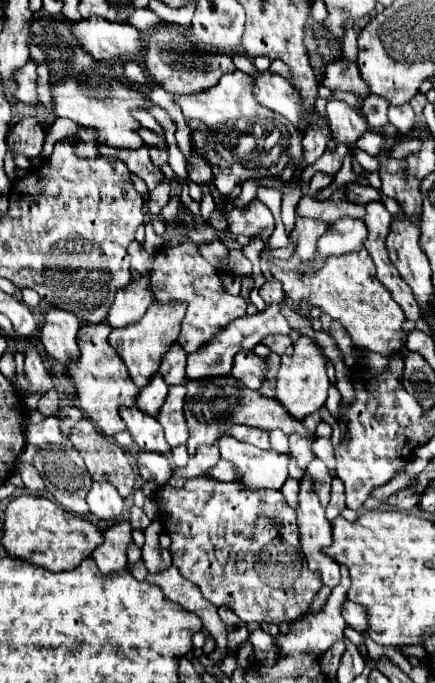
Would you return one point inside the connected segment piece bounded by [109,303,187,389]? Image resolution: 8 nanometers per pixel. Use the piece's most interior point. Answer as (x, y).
(141, 345)

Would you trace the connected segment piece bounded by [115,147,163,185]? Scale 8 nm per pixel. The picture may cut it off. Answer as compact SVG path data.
M139 147L139 149L117 149L115 157L119 157L119 161L123 161L129 171L137 177L141 177L147 185L157 185L159 179L163 177L157 167L151 163L147 147Z

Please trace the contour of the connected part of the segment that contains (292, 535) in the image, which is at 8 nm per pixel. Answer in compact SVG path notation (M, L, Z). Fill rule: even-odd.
M201 475L189 479L181 489L163 485L155 495L155 501L159 507L159 521L171 537L169 551L173 553L173 565L183 573L183 577L195 583L203 597L207 597L215 607L227 605L245 623L267 621L277 625L283 621L295 621L309 611L313 597L323 583L321 577L309 571L303 561L303 551L299 549L299 527L295 525L295 509L285 503L285 497L279 491L249 491L235 481L221 483Z

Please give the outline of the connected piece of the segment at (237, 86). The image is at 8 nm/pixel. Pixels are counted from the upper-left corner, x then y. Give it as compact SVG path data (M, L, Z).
M241 71L223 75L221 81L209 91L203 91L197 95L175 95L175 103L181 107L185 121L197 119L205 127L217 127L219 123L225 123L227 119L233 119L233 117L251 117L255 113L255 109L259 111L268 109L255 101L251 75L241 73Z

